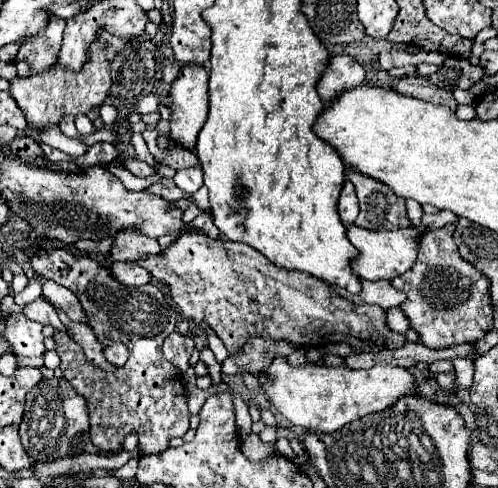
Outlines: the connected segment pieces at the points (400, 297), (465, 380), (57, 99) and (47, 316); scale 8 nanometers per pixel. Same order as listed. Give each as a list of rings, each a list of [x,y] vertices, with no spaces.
[[[360,279],[360,283],[362,283],[362,291],[358,295],[350,295],[344,291],[344,297],[354,303],[372,303],[382,309],[398,307],[406,299],[406,295],[402,291],[398,291],[396,287],[392,287],[390,281]]]
[[[456,359],[454,361],[454,371],[458,375],[456,383],[458,387],[456,389],[466,389],[473,383],[473,377],[475,372],[474,359]]]
[[[98,31],[100,35],[92,41],[88,49],[88,61],[82,65],[80,71],[72,71],[68,67],[60,67],[58,63],[48,67],[46,71],[34,73],[30,77],[14,77],[10,81],[10,93],[16,99],[18,107],[24,111],[28,123],[36,129],[46,127],[50,123],[58,123],[62,115],[80,115],[88,113],[92,107],[98,107],[104,103],[108,89],[112,85],[110,65],[116,55],[128,45],[130,39],[116,37],[110,31]]]
[[[36,299],[34,303],[30,303],[30,305],[26,305],[24,307],[24,315],[28,317],[28,319],[32,319],[32,321],[38,321],[38,323],[42,323],[42,325],[52,325],[56,331],[60,331],[60,333],[68,333],[68,327],[58,319],[58,313],[56,313],[56,309],[46,301],[46,299]]]

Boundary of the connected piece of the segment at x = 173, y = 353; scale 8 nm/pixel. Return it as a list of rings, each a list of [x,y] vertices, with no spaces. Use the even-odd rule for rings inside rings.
[[[174,331],[164,339],[162,353],[184,375],[188,369],[188,359],[190,359],[194,347],[196,345],[194,345],[192,335],[180,335],[178,331]]]

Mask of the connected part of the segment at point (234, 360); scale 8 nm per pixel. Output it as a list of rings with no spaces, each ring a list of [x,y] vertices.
[[[261,337],[250,338],[241,350],[230,355],[222,363],[221,373],[231,375],[240,371],[256,374],[270,365],[274,355],[290,355],[298,349],[304,349],[304,347],[296,347],[288,341],[275,341]]]

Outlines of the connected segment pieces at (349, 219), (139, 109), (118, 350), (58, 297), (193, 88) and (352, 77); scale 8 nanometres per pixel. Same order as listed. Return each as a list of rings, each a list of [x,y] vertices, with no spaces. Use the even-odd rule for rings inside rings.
[[[350,181],[344,183],[344,189],[338,197],[338,215],[340,215],[342,223],[346,223],[346,225],[352,225],[358,215],[358,199],[354,193],[354,185]]]
[[[150,93],[142,97],[142,99],[140,99],[140,103],[138,103],[138,105],[135,108],[135,113],[144,115],[156,112],[158,110],[159,105],[159,98],[153,93]]]
[[[112,343],[112,345],[104,347],[104,357],[112,365],[122,367],[128,361],[128,347],[124,347],[124,343]]]
[[[46,281],[46,283],[42,285],[42,295],[44,295],[52,305],[64,309],[64,311],[68,313],[70,321],[88,325],[88,315],[84,313],[84,309],[80,307],[80,301],[76,299],[76,295],[74,295],[70,289],[66,289],[66,287],[62,287],[62,285],[54,283],[54,281]]]
[[[184,63],[180,67],[176,81],[170,87],[168,97],[172,99],[172,105],[168,107],[170,109],[170,137],[176,143],[192,151],[196,145],[196,135],[200,133],[208,115],[208,71],[206,67],[200,63]]]
[[[332,55],[328,71],[318,83],[318,93],[324,103],[332,103],[338,95],[350,91],[352,87],[364,85],[364,69],[350,55]]]

